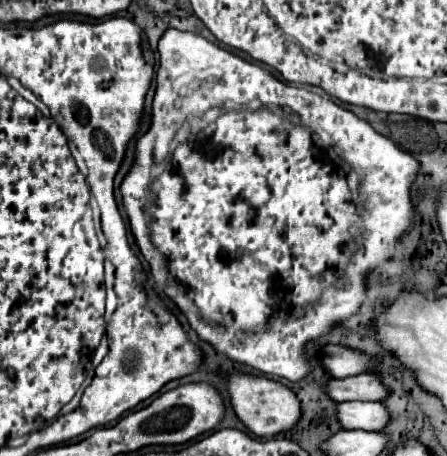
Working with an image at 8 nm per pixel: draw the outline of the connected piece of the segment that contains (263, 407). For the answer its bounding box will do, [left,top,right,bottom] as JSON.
[229,374,301,438]

